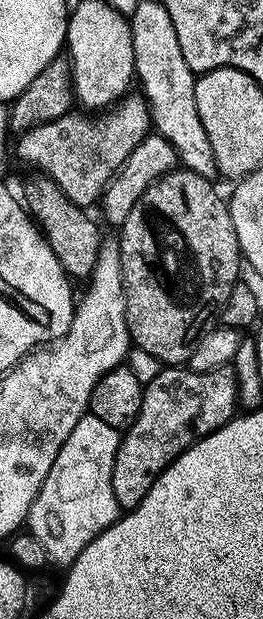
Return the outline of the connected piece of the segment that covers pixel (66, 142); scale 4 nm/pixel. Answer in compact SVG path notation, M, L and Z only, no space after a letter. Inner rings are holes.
M139 94L131 95L124 95L114 106L100 111L103 113L96 120L91 116L68 114L22 133L18 137L20 158L32 160L39 167L36 169L54 179L75 204L88 206L94 200L96 203L129 154L133 154L152 127L146 99Z

